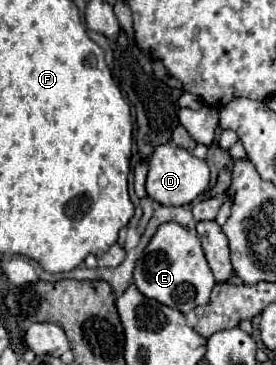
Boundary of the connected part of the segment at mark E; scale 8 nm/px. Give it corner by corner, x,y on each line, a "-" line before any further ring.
166,222
156,230
140,254
134,268
134,284
146,298
188,314
196,306
210,300
210,292
216,282
204,258
198,236
176,222

